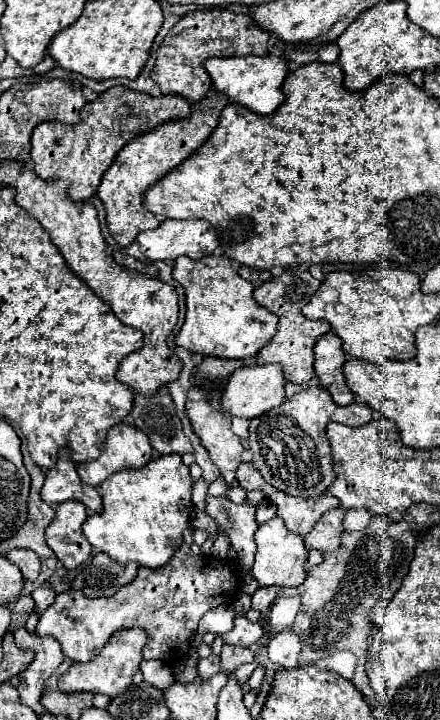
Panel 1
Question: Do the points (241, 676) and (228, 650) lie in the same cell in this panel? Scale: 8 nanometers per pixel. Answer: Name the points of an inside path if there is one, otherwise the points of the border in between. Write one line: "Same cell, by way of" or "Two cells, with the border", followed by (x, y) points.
Two cells, with the border (229, 674), (233, 670), (236, 670), (239, 666), (242, 666), (246, 663), (252, 663), (254, 661)

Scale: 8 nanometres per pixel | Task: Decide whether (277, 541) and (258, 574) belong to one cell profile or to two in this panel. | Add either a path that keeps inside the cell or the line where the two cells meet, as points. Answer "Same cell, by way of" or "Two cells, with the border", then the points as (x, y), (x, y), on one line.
Same cell, by way of (280, 549)

